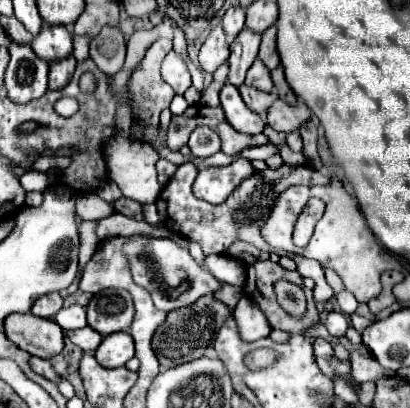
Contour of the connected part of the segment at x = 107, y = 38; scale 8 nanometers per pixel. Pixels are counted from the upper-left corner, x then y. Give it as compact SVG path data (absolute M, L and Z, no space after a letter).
M106 27L100 35L96 35L90 43L90 57L96 65L114 75L123 67L126 57L126 42L120 27Z

